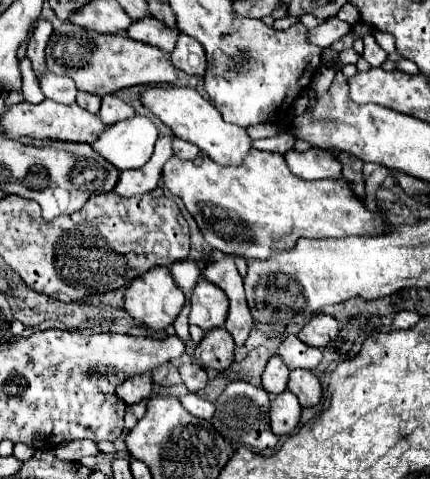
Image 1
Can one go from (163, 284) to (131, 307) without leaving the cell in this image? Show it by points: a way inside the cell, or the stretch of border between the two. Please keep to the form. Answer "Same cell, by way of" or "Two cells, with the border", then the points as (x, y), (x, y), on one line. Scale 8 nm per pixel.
Same cell, by way of (160, 289)

